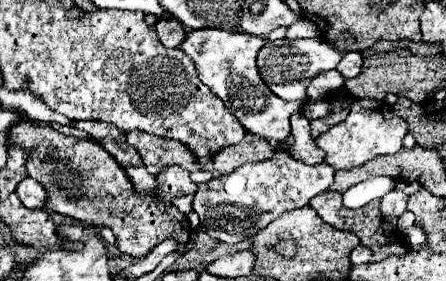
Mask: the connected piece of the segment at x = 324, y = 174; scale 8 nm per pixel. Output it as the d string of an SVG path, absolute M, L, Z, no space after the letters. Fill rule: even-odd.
M277 150L271 160L243 164L231 174L221 174L199 184L193 196L193 210L199 216L199 226L211 238L225 244L237 244L241 240L249 240L257 230L265 228L283 212L307 206L313 196L329 190L334 174L334 169L325 162L307 166L287 156L287 152Z

